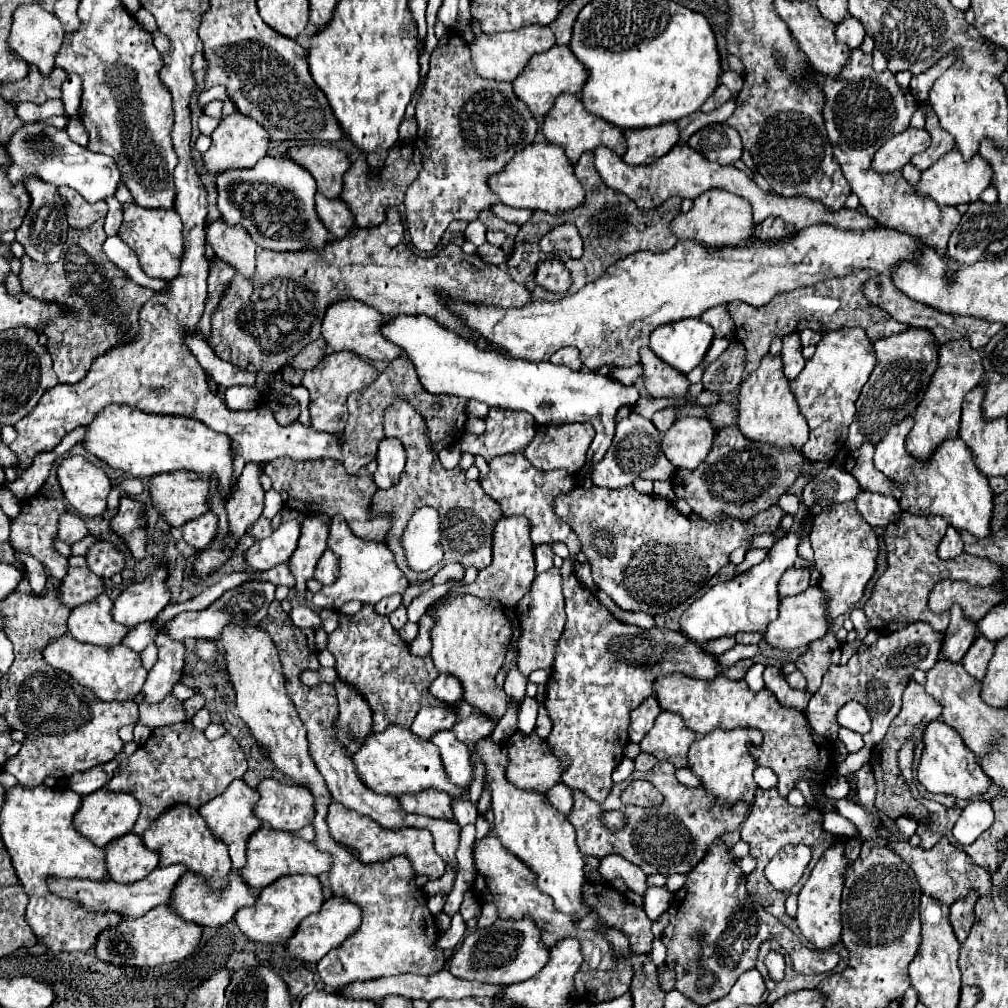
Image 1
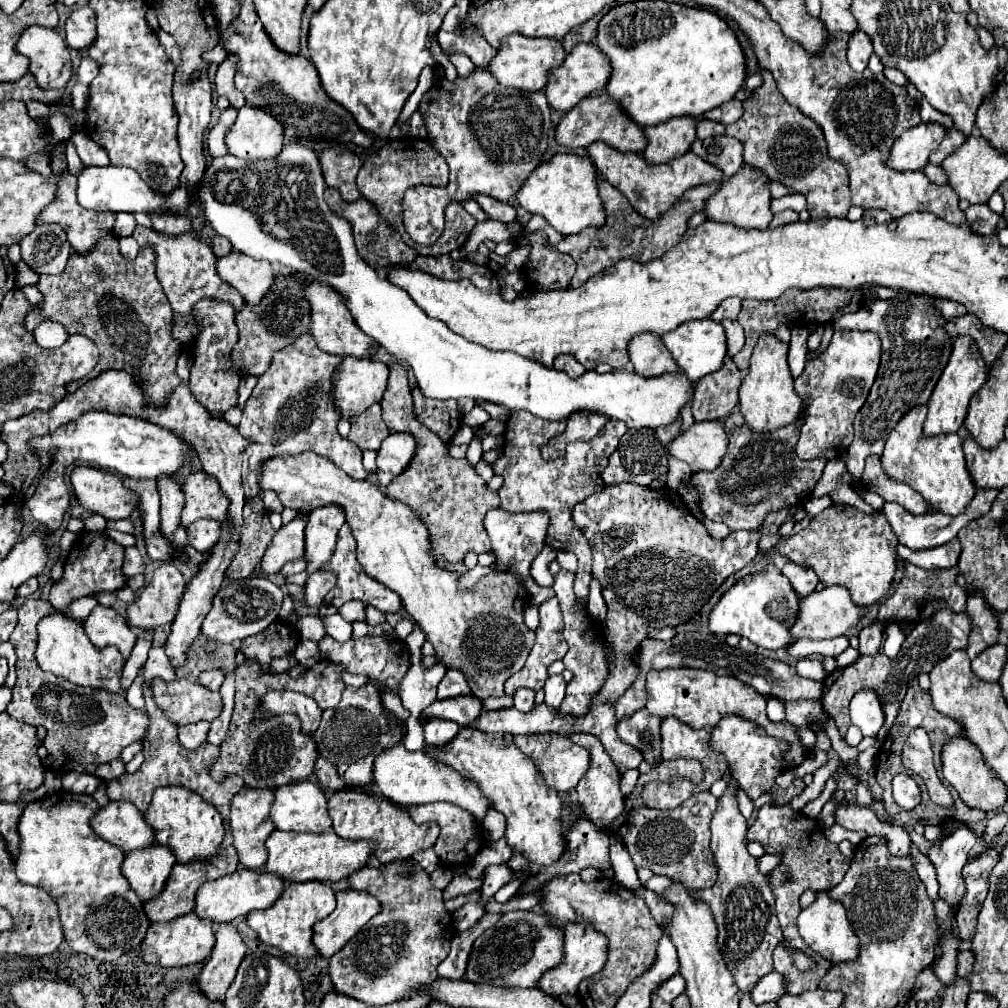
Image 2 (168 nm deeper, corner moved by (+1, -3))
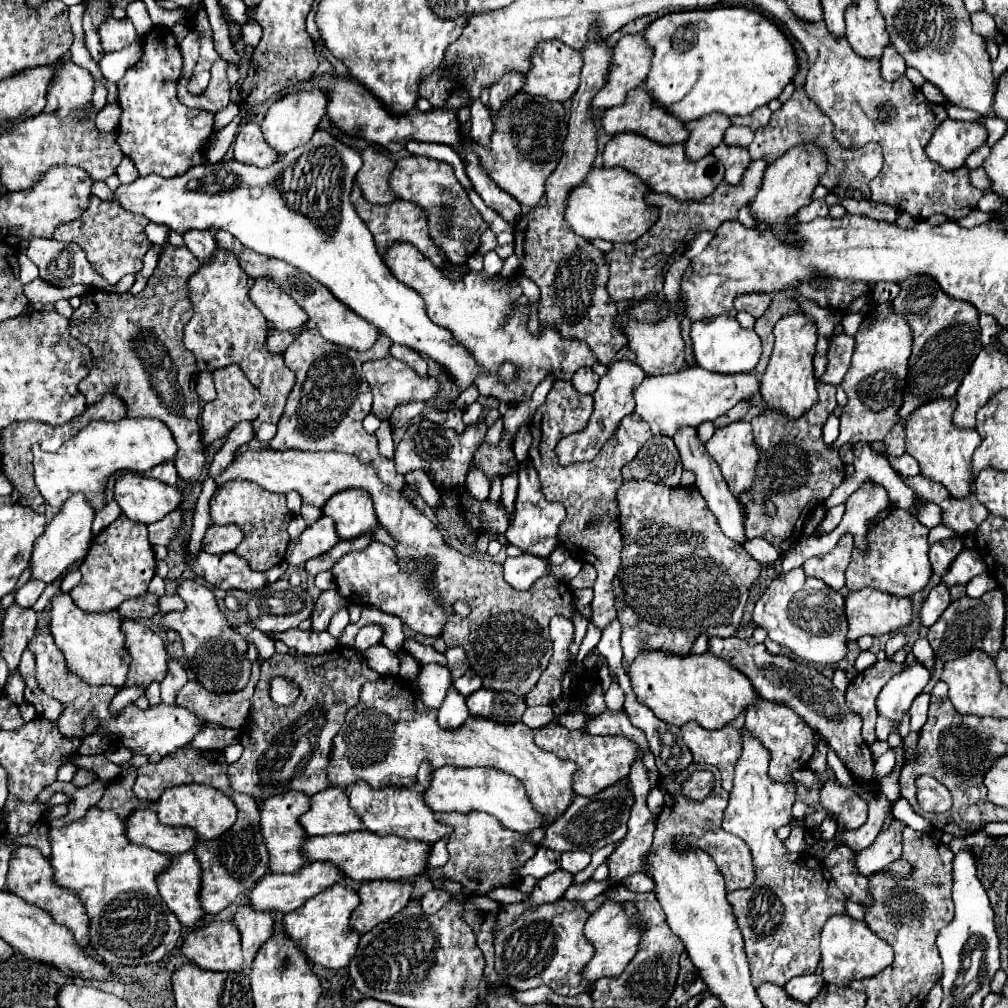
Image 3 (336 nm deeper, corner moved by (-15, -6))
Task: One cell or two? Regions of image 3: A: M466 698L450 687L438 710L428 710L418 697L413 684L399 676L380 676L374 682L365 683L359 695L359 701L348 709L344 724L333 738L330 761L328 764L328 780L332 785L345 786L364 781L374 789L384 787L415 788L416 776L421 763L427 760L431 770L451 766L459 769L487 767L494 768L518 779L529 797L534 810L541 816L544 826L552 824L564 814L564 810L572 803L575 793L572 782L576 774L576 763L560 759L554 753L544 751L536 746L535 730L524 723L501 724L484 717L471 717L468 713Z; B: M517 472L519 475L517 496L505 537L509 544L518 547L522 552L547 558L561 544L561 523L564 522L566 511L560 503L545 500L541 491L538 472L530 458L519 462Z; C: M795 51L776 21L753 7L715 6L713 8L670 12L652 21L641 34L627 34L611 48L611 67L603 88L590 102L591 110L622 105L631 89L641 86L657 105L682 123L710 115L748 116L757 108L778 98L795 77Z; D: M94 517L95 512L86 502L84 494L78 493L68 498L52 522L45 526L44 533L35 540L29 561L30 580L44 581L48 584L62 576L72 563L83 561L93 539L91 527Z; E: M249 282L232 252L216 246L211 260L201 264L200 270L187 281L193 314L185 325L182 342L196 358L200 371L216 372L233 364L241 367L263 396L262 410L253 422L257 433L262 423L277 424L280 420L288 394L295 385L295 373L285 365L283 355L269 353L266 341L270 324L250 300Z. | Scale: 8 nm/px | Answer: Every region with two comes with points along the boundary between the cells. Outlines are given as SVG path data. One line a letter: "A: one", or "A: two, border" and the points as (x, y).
A: two, border (437, 710), (436, 720), (444, 728), (457, 728), (468, 715)
B: one
C: two, border (641, 34), (643, 42), (651, 51), (649, 68), (640, 83), (641, 85)
D: one
E: one

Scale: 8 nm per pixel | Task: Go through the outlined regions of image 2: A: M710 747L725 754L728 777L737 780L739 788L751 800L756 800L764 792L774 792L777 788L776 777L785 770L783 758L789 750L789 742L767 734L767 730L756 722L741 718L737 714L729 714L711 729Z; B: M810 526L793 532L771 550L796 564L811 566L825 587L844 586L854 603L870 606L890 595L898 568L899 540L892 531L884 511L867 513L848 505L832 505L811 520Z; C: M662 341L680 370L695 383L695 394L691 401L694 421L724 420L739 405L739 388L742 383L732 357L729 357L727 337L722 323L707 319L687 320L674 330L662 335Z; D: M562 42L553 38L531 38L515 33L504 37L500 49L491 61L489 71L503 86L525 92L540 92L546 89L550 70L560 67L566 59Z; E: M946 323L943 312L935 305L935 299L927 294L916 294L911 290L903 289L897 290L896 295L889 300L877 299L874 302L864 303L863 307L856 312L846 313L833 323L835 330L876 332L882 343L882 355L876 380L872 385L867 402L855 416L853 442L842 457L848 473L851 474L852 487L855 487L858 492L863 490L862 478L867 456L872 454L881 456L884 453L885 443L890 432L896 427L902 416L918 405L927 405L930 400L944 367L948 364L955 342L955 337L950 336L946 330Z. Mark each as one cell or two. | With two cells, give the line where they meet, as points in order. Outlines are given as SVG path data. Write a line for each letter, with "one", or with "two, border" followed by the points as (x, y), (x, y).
A: one
B: one
C: two, border (728, 356), (720, 369), (708, 373), (695, 383)
D: one
E: one

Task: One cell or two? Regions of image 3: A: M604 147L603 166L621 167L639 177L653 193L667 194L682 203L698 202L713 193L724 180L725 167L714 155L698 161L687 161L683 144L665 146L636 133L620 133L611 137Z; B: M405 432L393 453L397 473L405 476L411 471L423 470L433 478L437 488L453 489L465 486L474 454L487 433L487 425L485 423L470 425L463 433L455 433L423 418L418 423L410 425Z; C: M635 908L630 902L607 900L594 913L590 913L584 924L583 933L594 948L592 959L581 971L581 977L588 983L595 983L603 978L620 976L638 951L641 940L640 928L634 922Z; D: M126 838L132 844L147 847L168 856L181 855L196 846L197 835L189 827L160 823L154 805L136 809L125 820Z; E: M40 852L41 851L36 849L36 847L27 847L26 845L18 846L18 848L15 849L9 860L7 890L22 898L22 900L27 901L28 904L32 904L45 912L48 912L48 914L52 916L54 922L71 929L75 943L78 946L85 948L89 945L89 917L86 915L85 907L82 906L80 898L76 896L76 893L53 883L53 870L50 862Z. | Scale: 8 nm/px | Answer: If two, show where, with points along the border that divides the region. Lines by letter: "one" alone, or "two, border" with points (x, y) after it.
A: one
B: one
C: one
D: one
E: one

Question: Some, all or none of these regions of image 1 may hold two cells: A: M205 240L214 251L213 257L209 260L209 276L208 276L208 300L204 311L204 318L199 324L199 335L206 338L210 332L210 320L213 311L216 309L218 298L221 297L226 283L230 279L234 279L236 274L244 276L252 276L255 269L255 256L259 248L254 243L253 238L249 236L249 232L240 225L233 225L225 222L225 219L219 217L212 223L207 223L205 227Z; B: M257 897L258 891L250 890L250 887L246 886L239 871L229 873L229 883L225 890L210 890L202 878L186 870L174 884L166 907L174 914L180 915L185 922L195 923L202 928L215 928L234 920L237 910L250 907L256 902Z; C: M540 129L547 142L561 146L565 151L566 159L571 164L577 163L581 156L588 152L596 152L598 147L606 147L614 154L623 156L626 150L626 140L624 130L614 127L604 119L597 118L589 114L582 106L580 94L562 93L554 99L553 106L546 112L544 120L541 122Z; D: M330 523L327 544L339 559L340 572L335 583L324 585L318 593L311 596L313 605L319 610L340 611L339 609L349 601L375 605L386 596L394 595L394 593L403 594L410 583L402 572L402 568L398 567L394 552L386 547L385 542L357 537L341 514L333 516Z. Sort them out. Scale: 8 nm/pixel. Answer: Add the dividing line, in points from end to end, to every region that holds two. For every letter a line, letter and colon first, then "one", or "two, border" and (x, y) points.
A: two, border (214, 255), (216, 254), (225, 262), (228, 262), (236, 273)
B: one
C: one
D: one

